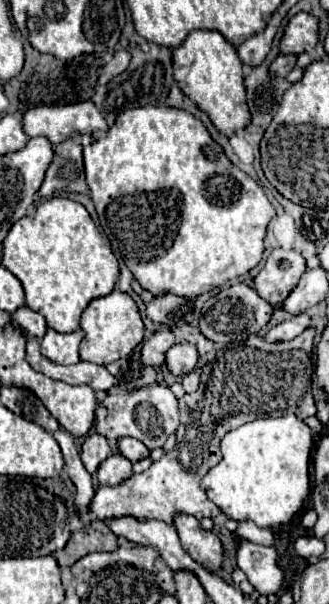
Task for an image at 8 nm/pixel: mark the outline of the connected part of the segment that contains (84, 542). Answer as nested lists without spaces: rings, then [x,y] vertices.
[[[95,521],[71,533],[71,539],[67,541],[65,549],[57,551],[55,559],[59,567],[71,567],[75,561],[93,551],[115,551],[115,549],[117,537],[113,535],[113,531],[103,521]]]

